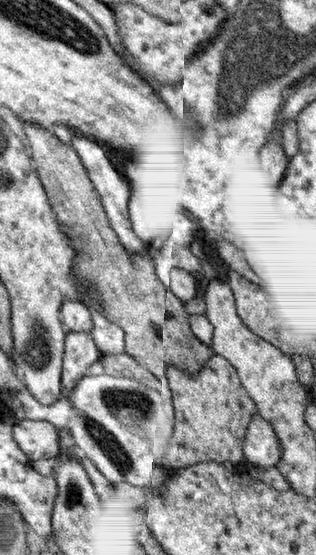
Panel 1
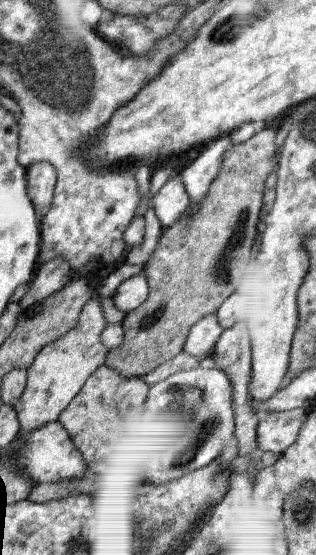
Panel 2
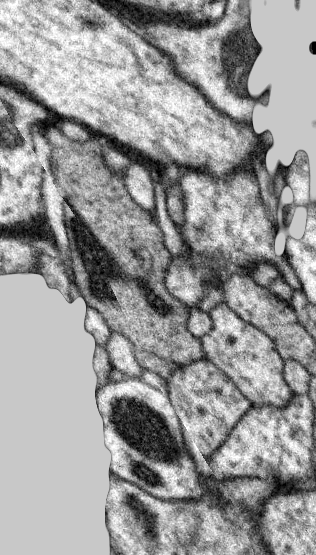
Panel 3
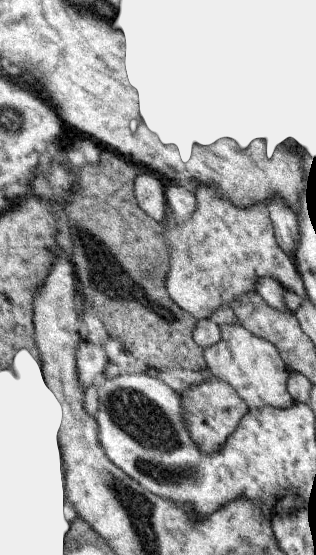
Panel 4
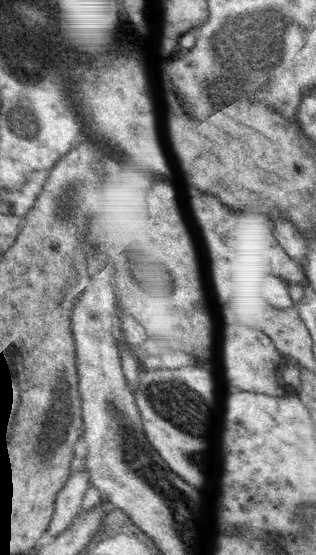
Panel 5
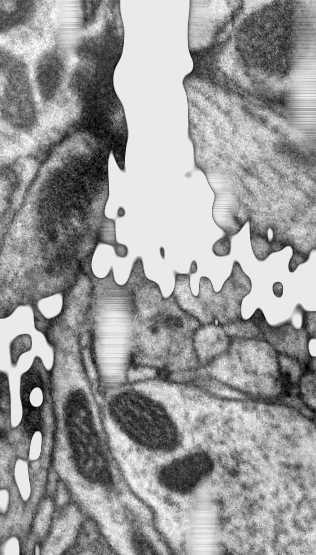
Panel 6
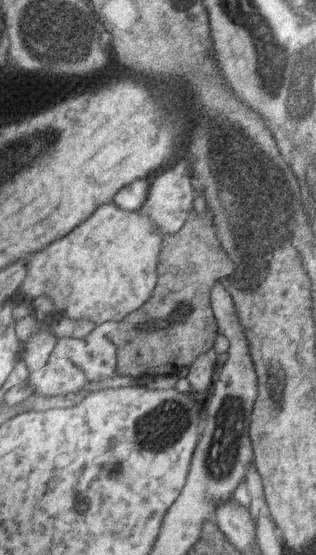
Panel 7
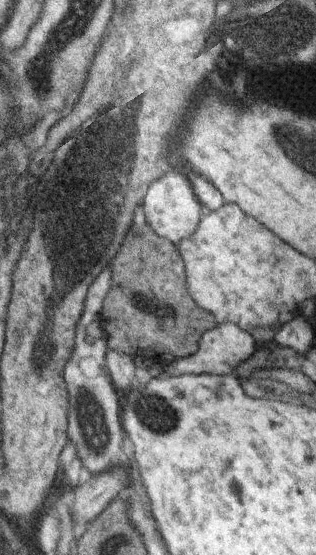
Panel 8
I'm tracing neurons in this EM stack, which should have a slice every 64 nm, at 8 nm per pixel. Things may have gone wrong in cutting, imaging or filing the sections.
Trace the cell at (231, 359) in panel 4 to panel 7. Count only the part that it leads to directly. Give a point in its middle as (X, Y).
(52, 375)

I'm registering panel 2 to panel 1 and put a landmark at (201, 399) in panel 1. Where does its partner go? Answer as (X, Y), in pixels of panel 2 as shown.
(114, 409)

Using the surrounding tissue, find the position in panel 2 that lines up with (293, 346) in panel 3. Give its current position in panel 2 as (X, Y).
(17, 356)

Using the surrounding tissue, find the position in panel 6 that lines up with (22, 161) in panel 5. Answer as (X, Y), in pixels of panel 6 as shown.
(10, 152)

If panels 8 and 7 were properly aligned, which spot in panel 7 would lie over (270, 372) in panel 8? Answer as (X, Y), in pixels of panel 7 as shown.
(49, 386)

